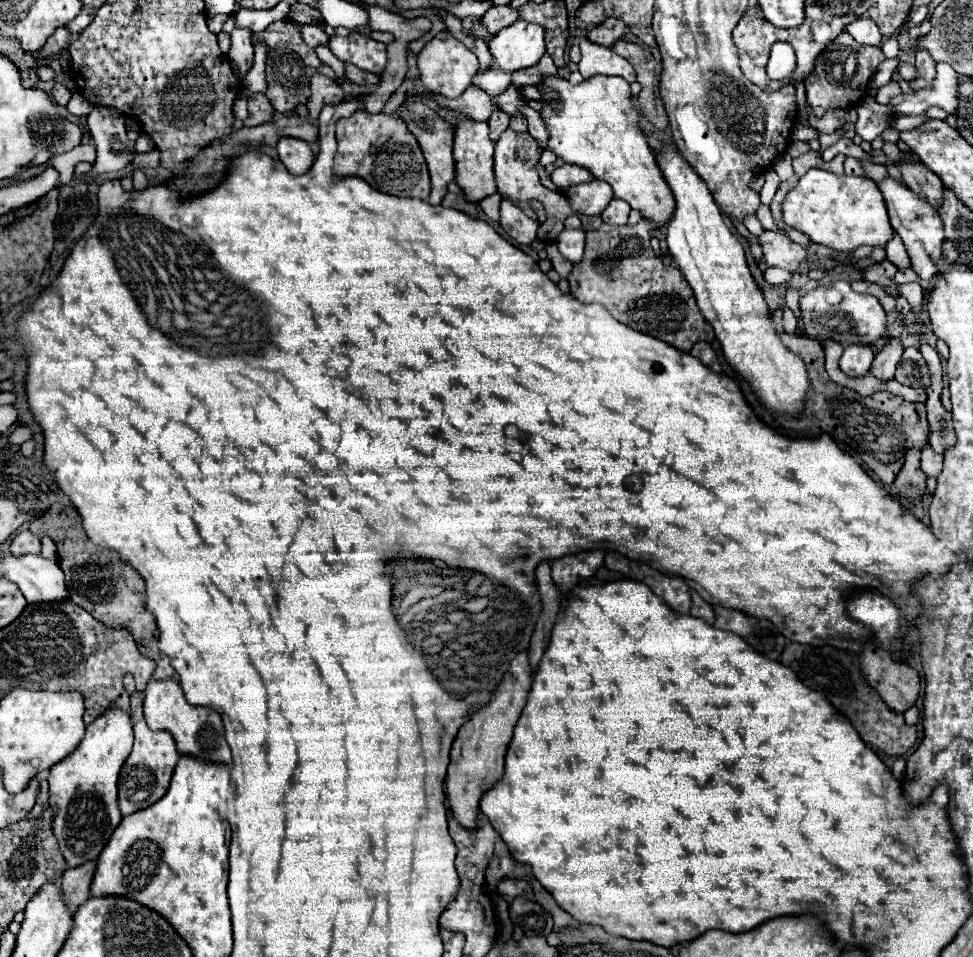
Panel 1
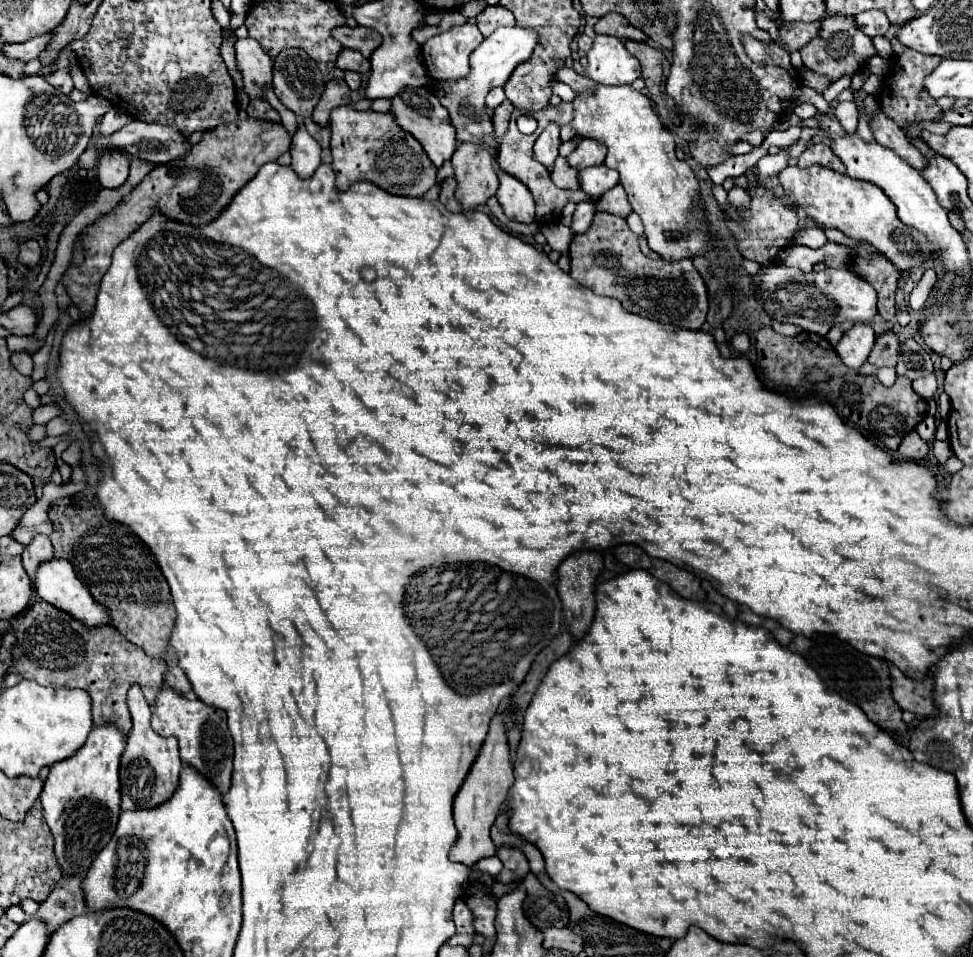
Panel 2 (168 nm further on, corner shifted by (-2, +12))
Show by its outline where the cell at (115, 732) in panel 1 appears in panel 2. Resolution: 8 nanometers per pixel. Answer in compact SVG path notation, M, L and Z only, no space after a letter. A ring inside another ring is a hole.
M101 724L89 732L87 742L73 756L49 766L49 776L39 800L43 804L45 822L55 836L55 854L63 874L85 876L95 856L107 846L115 832L121 812L119 758L125 746L127 736L117 724Z

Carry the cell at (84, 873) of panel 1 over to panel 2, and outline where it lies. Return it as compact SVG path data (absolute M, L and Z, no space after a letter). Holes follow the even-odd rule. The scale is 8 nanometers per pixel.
M63 876L59 884L53 888L53 892L47 896L47 900L41 902L35 916L43 918L49 926L49 932L53 934L61 924L83 914L85 910L87 910L87 902L85 902L81 878Z

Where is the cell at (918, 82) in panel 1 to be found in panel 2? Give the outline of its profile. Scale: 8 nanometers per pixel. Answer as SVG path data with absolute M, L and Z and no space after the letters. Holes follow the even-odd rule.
M905 50L899 54L897 60L891 62L889 74L883 80L883 86L877 94L881 110L895 120L895 124L905 126L907 122L921 122L921 120L937 120L941 116L941 110L937 108L935 100L925 92L923 88L923 78L941 64L939 56L929 56L929 54L919 54L915 50Z

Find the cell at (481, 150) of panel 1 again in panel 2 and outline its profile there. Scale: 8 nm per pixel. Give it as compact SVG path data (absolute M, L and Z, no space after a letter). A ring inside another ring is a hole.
M463 142L453 158L453 170L457 178L455 198L463 204L463 208L473 208L485 204L499 188L499 178L495 172L495 148L489 144Z

